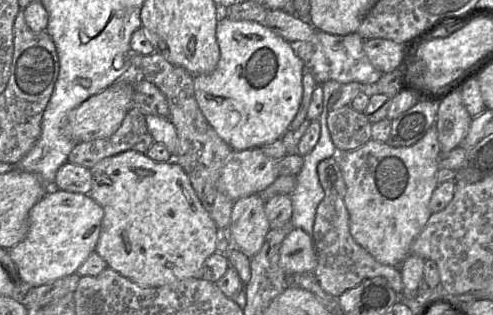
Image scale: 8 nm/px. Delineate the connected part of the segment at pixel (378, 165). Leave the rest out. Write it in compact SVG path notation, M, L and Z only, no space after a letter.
M435 125L411 146L392 147L370 139L356 150L338 153L346 186L344 203L349 213L350 233L379 263L399 267L424 229L432 214L431 196L438 186L440 154Z

